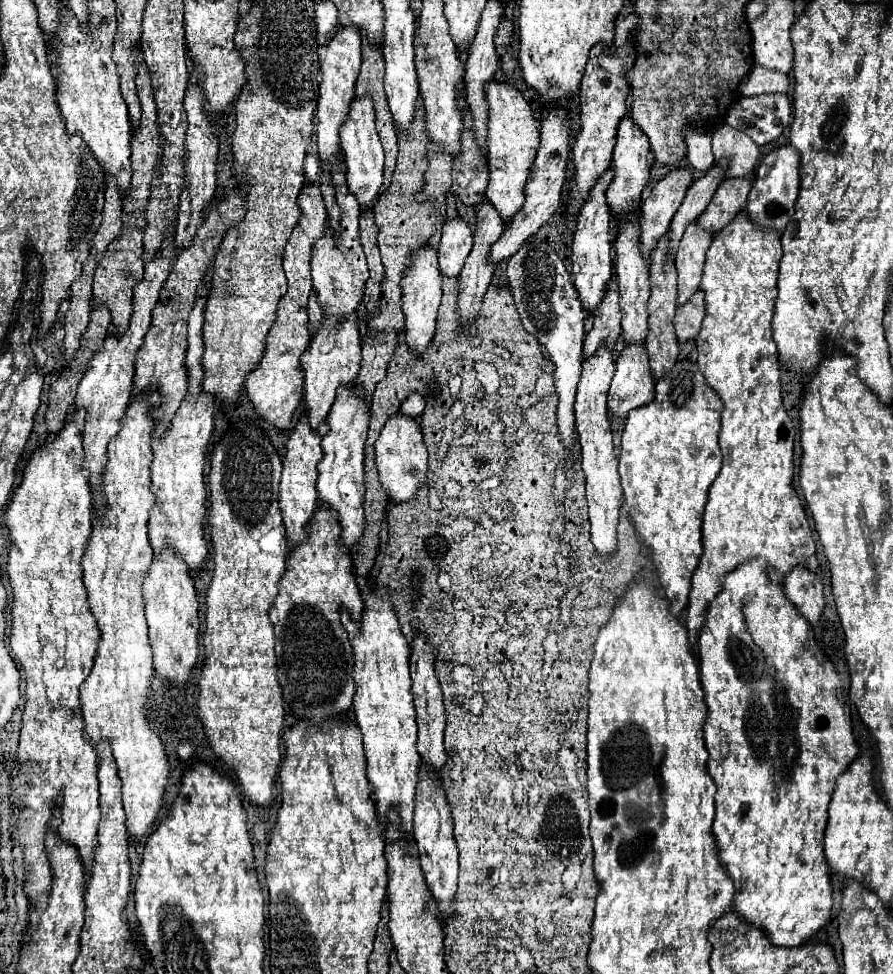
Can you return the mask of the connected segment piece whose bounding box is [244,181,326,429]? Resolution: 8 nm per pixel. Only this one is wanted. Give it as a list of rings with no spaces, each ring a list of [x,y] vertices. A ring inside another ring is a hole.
[[[304,181],[304,187],[298,195],[298,207],[302,211],[298,225],[294,227],[286,247],[284,247],[284,271],[288,277],[288,291],[280,299],[278,305],[278,321],[274,321],[268,337],[266,337],[266,347],[262,353],[260,363],[246,375],[246,395],[254,403],[258,415],[270,423],[274,423],[280,429],[286,429],[290,425],[292,413],[296,411],[300,399],[302,399],[302,389],[304,389],[304,371],[300,365],[300,357],[308,347],[310,331],[308,331],[308,315],[306,315],[306,305],[308,305],[308,295],[312,289],[310,281],[310,257],[312,257],[312,247],[316,239],[320,239],[322,229],[324,229],[324,219],[326,219],[326,207],[324,199],[320,195],[320,181]]]

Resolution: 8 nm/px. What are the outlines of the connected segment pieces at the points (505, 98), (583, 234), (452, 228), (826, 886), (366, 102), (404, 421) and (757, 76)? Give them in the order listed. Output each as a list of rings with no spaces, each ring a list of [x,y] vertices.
[[[504,81],[486,83],[488,101],[488,165],[490,165],[490,185],[486,189],[486,199],[500,211],[502,219],[508,223],[514,213],[522,207],[524,185],[530,177],[530,167],[536,157],[538,147],[538,121],[522,93]]]
[[[608,167],[602,177],[590,189],[586,203],[576,217],[576,235],[572,243],[572,273],[574,285],[578,289],[584,309],[594,309],[600,305],[606,285],[612,277],[612,243],[610,243],[610,209],[606,203],[606,189],[614,177],[614,169]]]
[[[460,217],[446,219],[442,225],[442,239],[438,245],[440,271],[448,277],[458,277],[472,245],[472,231]]]
[[[750,559],[738,565],[738,569],[730,571],[726,575],[726,581],[720,589],[720,593],[708,603],[706,609],[706,621],[698,633],[698,665],[700,665],[700,683],[704,689],[704,701],[708,705],[706,725],[704,725],[704,741],[706,749],[710,753],[708,759],[708,773],[718,785],[716,791],[716,819],[714,819],[714,835],[718,845],[718,857],[730,877],[734,879],[736,895],[734,905],[744,921],[760,925],[774,945],[780,947],[798,947],[812,939],[820,927],[824,927],[830,919],[832,911],[832,885],[830,885],[830,871],[824,855],[824,829],[828,823],[828,803],[834,791],[836,777],[846,771],[850,761],[858,755],[858,745],[852,735],[852,723],[850,723],[850,709],[846,707],[842,699],[840,689],[840,677],[834,669],[834,665],[828,661],[828,657],[822,653],[822,649],[816,643],[812,625],[806,623],[806,619],[794,609],[794,605],[788,601],[784,593],[782,583],[774,583],[768,579],[768,563],[762,559]]]
[[[368,95],[354,97],[354,103],[350,103],[350,111],[346,115],[346,121],[340,127],[340,147],[346,157],[348,167],[348,187],[356,195],[360,207],[372,209],[372,205],[378,201],[378,189],[382,185],[382,167],[384,167],[384,151],[376,133],[376,113],[374,103]]]
[[[398,411],[386,421],[386,425],[380,431],[380,437],[376,439],[376,465],[382,487],[390,499],[394,499],[396,503],[404,503],[416,495],[418,487],[426,479],[428,467],[428,453],[422,441],[422,427],[418,419],[406,417]]]
[[[758,63],[752,65],[750,73],[746,75],[746,79],[740,83],[740,93],[742,95],[758,95],[758,93],[788,93],[790,89],[790,77],[774,71],[774,69],[766,69]]]

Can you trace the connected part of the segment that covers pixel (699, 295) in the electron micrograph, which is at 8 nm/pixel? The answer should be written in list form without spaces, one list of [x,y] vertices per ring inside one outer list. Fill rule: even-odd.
[[[698,289],[684,305],[678,305],[674,317],[674,329],[678,341],[690,341],[698,335],[704,319],[704,291]]]

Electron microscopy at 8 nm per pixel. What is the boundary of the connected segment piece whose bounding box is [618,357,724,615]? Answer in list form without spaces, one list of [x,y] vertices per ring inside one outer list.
[[[680,357],[660,381],[654,401],[626,417],[618,473],[630,519],[652,549],[660,585],[670,599],[670,611],[680,615],[688,605],[692,573],[702,555],[700,529],[708,489],[722,466],[718,431],[724,405],[688,357]]]

